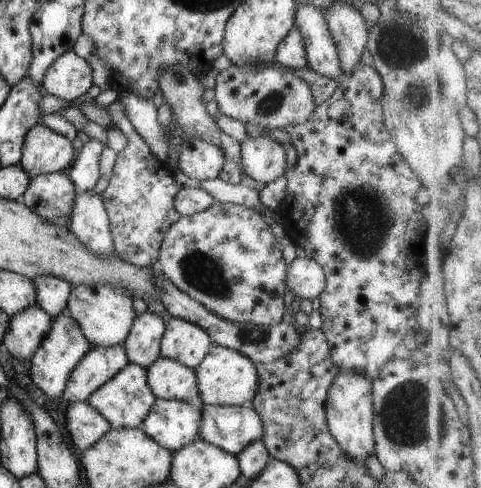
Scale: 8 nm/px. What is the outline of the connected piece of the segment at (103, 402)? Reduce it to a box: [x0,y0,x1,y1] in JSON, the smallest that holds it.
[86,363,157,429]

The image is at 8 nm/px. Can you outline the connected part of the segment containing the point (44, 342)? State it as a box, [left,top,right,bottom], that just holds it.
[31,312,92,398]

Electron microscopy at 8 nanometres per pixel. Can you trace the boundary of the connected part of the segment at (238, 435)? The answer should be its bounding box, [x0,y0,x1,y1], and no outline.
[200,405,263,455]

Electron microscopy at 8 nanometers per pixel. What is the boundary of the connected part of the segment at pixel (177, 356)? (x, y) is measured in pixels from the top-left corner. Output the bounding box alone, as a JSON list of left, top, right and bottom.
[160,316,213,369]

